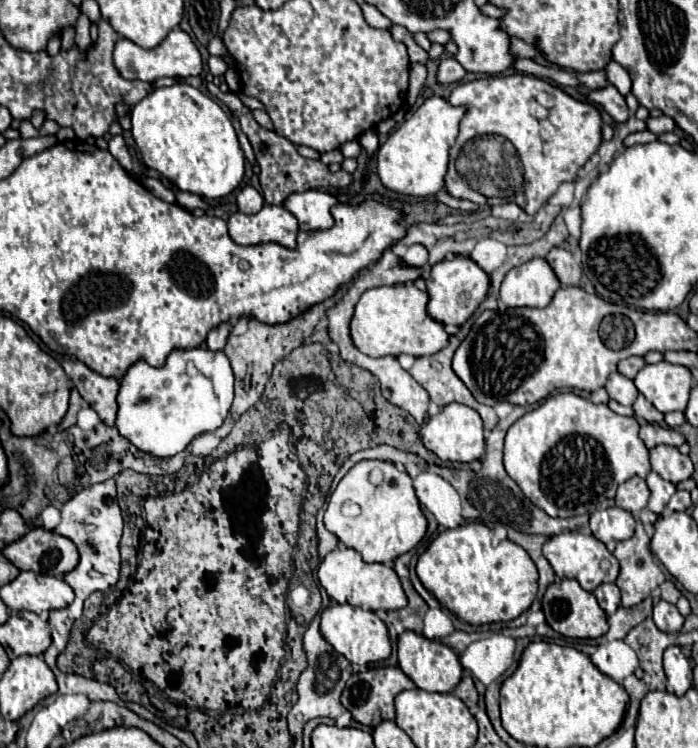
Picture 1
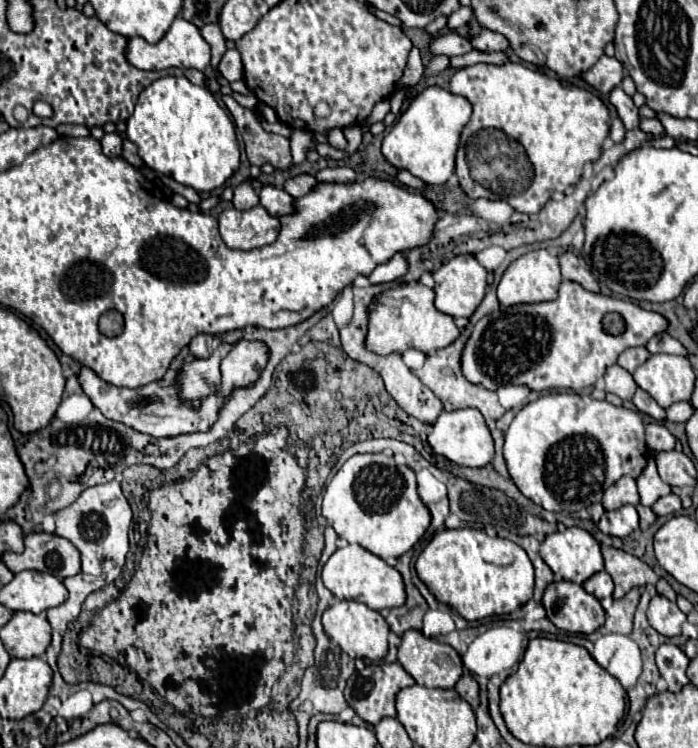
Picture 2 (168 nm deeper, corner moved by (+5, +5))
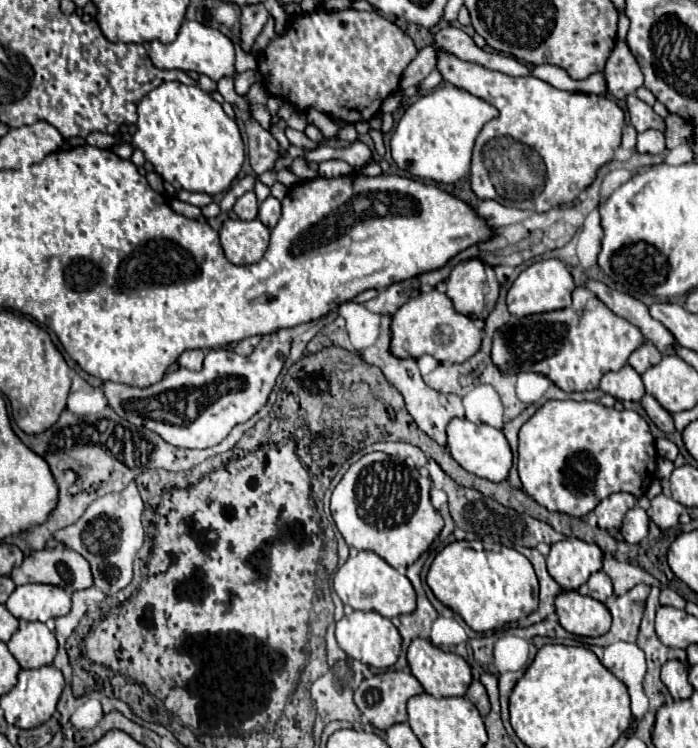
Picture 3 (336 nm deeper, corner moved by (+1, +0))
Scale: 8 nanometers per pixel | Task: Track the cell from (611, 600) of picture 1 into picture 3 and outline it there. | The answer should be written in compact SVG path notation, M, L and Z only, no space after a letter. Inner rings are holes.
M600 570L600 572L592 574L588 578L588 582L578 588L578 592L584 594L584 596L592 596L592 598L596 598L600 602L606 602L606 598L610 598L614 590L612 590L612 580L608 578L608 574Z

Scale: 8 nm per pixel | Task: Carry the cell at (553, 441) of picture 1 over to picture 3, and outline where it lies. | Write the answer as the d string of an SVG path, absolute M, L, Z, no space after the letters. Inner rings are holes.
M548 400L546 404L542 404L536 414L520 428L520 444L518 444L518 474L522 480L522 486L526 490L526 494L530 498L534 498L540 506L548 508L550 512L564 512L570 516L586 516L588 512L592 512L600 500L604 500L606 496L614 494L614 492L630 492L636 498L640 498L648 486L652 484L652 480L656 478L656 450L654 450L654 438L650 434L650 426L648 422L636 414L634 410L622 410L618 412L616 408L606 408L600 402L576 402L576 400Z

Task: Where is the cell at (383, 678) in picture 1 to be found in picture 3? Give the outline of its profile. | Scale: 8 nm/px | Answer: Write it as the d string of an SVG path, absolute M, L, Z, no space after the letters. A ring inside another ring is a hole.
M388 670L382 674L376 674L372 678L362 680L358 690L354 692L354 704L366 716L366 720L380 730L388 730L392 724L406 722L406 702L408 698L422 694L422 684L408 672L408 670Z

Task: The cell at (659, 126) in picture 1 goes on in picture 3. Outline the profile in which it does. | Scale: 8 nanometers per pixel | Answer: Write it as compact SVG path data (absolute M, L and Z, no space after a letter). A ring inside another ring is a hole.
M646 130L642 134L638 134L638 144L636 144L638 152L646 152L646 154L660 154L666 150L664 144L664 134L660 130Z

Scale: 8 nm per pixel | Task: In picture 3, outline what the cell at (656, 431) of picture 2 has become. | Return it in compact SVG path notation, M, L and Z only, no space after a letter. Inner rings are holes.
M658 438L656 440L656 452L658 452L658 456L668 458L668 460L674 462L676 456L678 456L678 446L668 438Z

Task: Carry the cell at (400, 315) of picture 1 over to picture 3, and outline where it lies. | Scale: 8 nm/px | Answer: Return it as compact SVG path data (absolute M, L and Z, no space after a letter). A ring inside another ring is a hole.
M436 288L428 294L418 294L398 308L390 324L390 352L396 358L418 358L422 354L434 356L438 362L466 362L478 352L482 332L468 316L454 310L450 298Z

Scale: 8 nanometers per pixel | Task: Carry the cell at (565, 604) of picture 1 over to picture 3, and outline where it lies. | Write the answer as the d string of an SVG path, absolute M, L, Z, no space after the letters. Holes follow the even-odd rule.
M568 590L556 596L556 614L560 626L576 636L602 636L610 630L612 618L608 608L576 590Z

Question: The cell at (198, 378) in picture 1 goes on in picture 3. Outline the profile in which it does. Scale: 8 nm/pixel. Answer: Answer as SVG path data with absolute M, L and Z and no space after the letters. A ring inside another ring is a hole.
M250 336L250 338L246 338L246 340L240 340L236 346L234 346L234 352L236 354L240 354L240 356L246 356L246 354L250 354L252 350L254 350L254 346L260 342L260 336Z

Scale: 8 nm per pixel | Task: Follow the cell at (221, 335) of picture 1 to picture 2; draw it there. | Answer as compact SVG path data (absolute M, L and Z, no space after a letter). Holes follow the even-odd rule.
M196 335L190 343L188 343L188 349L190 349L190 355L192 357L198 357L198 359L206 359L210 357L210 353L214 351L214 337L212 335Z

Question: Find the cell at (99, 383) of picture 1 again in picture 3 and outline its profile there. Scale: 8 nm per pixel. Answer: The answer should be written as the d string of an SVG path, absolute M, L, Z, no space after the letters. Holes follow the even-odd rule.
M266 334L248 356L218 348L208 352L200 372L178 368L148 388L104 382L102 392L108 406L120 418L126 418L134 426L146 426L164 442L182 448L210 448L222 442L236 424L246 422L266 404L288 350L288 342L280 342L276 334Z

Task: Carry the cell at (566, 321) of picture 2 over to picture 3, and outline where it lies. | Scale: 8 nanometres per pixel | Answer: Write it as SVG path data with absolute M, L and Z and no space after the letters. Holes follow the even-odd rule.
M578 286L572 292L572 304L568 308L542 312L542 314L530 314L530 316L518 318L514 324L506 324L498 328L492 338L490 360L500 372L506 372L506 370L508 372L536 372L536 374L546 376L554 386L558 386L564 392L584 392L584 390L598 388L606 372L620 370L628 362L628 356L636 348L640 348L644 342L646 338L638 326L616 316L610 308L606 308L596 298L596 294L590 294L590 290L586 290L584 286Z

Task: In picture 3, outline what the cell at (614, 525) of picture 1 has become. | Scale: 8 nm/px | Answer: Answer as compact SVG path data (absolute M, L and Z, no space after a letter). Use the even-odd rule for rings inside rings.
M634 506L632 510L626 512L622 528L620 528L622 538L628 544L638 544L642 538L648 536L648 514L640 506Z

